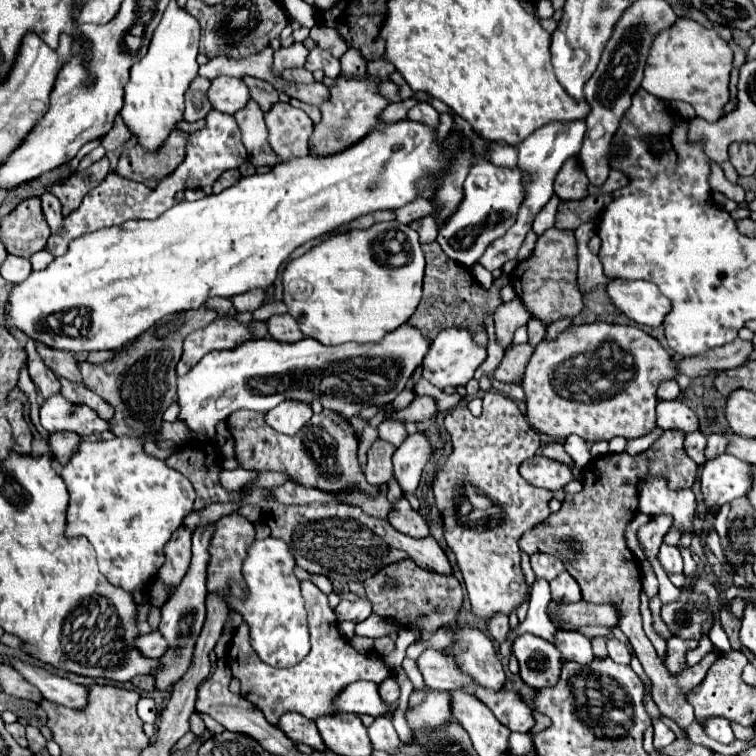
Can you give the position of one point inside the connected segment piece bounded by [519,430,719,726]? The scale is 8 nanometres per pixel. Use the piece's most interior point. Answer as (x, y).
(587, 533)

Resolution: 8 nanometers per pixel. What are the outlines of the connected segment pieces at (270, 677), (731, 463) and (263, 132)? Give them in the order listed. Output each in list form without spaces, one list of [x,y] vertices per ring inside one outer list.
[[[301,582],[301,594],[305,598],[305,606],[309,612],[309,632],[311,632],[311,652],[303,662],[291,668],[273,668],[259,660],[255,650],[249,644],[249,628],[239,626],[233,634],[231,648],[227,652],[227,664],[235,678],[241,680],[241,694],[255,704],[267,722],[273,726],[279,724],[279,718],[285,712],[299,712],[307,720],[317,720],[321,716],[337,714],[333,708],[333,700],[345,686],[357,680],[369,680],[381,684],[385,678],[391,678],[393,672],[387,668],[381,654],[359,654],[337,628],[335,612],[329,606],[327,594],[323,594],[313,582]]]
[[[721,454],[715,460],[707,460],[701,472],[701,492],[709,510],[745,496],[751,490],[751,484],[751,464],[731,454]]]
[[[249,100],[245,108],[233,114],[235,120],[239,122],[241,134],[243,134],[243,144],[249,152],[249,162],[259,168],[259,166],[273,166],[277,164],[279,156],[271,150],[267,142],[267,126],[263,120],[263,110],[255,100]]]

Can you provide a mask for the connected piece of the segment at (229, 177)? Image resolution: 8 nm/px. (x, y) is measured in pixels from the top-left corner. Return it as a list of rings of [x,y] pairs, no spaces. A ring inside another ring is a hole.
[[[229,170],[229,172],[225,172],[215,184],[213,184],[213,194],[217,194],[217,192],[223,192],[223,188],[229,188],[229,186],[233,186],[239,178],[241,178],[241,174],[237,176],[239,172],[233,172],[233,170]]]

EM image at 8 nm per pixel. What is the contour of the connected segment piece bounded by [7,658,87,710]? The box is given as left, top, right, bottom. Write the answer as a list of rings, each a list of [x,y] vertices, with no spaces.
[[[15,658],[7,660],[19,674],[23,674],[23,678],[27,682],[31,682],[33,686],[37,686],[41,690],[41,694],[61,706],[73,708],[73,710],[85,710],[87,708],[87,690],[85,686],[77,686],[73,682],[69,682],[67,678],[55,676],[43,668],[35,668],[31,664],[19,662]]]

